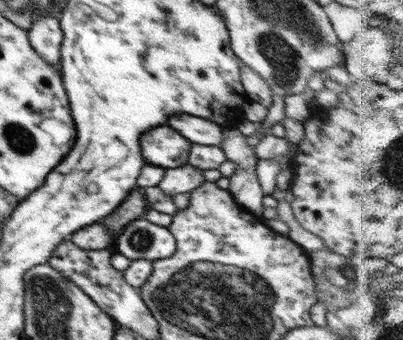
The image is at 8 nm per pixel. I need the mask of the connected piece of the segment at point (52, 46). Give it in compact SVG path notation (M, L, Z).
M39 16L28 31L28 38L32 48L56 70L61 70L61 46L63 30L60 18L53 16Z

